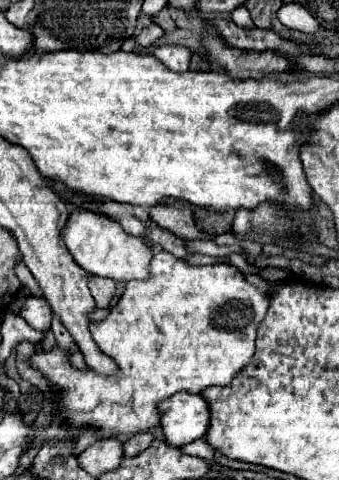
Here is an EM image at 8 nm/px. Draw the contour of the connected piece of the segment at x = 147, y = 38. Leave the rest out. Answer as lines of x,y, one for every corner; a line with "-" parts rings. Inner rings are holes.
152,22
150,26
146,26
146,28
136,36
136,40
138,40
138,44
140,44
142,48
146,48
146,46
150,46
154,40
158,40
162,34
164,34
164,28
162,28
158,22

